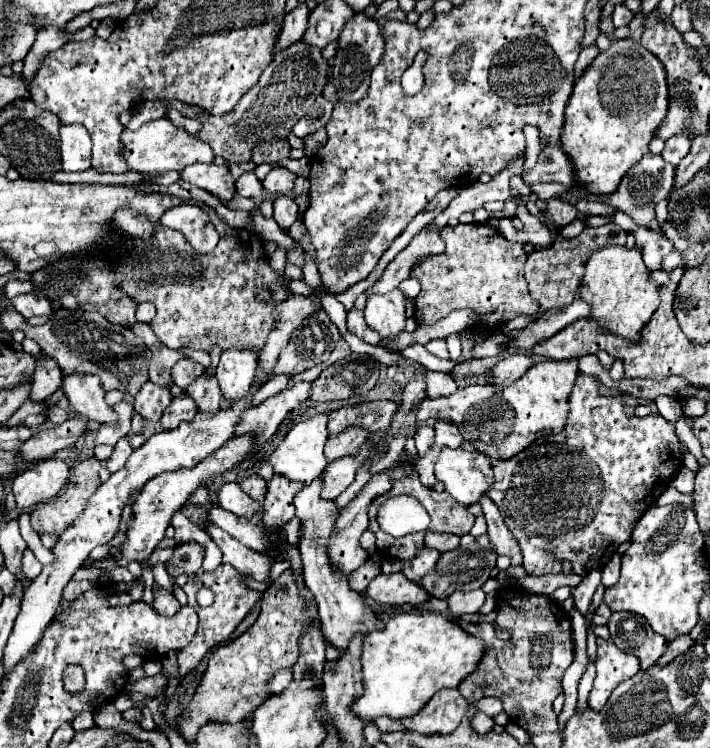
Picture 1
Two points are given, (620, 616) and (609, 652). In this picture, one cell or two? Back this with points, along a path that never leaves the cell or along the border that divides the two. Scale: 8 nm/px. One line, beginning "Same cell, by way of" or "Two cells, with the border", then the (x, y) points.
Two cells, with the border (611, 638), (615, 642), (615, 645), (619, 647), (619, 649), (622, 649), (626, 652), (631, 652), (633, 655), (636, 655), (639, 658), (640, 669)

